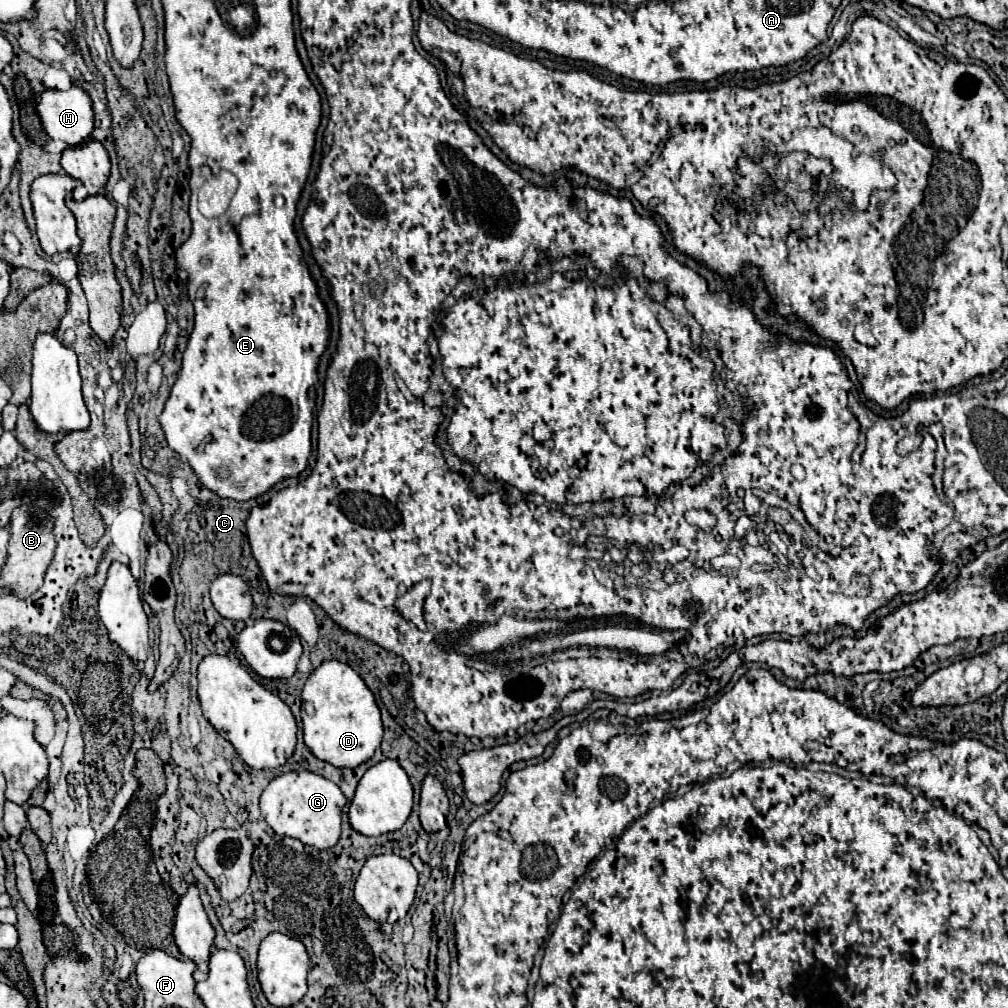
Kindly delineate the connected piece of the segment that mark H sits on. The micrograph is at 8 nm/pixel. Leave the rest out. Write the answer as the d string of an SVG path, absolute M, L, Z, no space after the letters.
M71 86L69 90L45 90L37 100L37 116L51 140L77 146L93 132L93 110L89 96Z

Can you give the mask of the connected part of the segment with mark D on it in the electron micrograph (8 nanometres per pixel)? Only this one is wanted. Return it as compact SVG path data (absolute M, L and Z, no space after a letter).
M337 660L323 662L307 678L301 698L315 706L313 716L303 716L303 740L315 758L335 768L357 768L375 754L383 738L381 712L375 696L351 666Z

